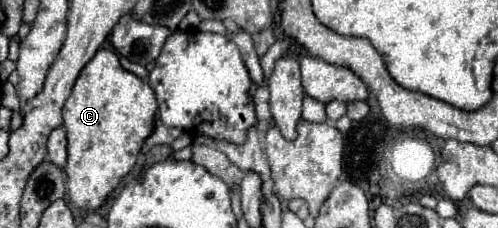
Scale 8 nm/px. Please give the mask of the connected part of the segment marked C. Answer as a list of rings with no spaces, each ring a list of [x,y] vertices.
[[[98,50],[80,72],[62,108],[68,151],[66,188],[74,208],[96,210],[104,204],[108,194],[136,164],[144,140],[154,130],[156,112],[156,94],[150,84],[124,70],[114,50]]]

